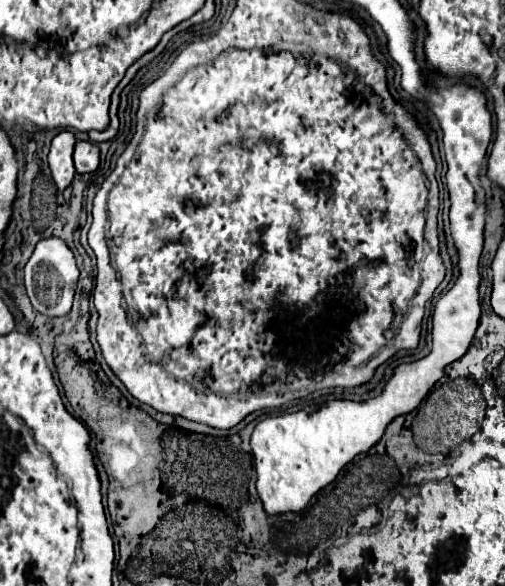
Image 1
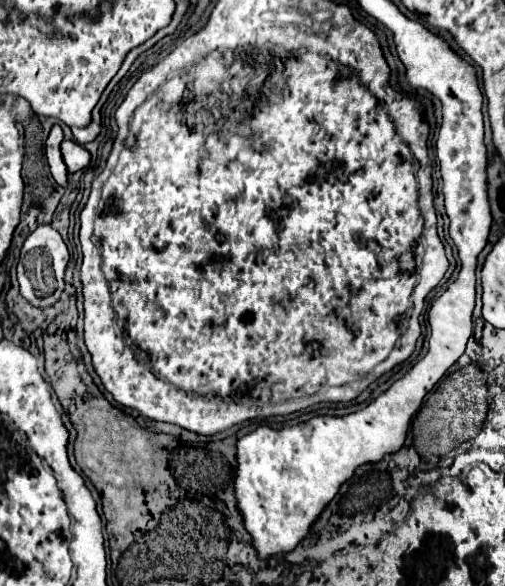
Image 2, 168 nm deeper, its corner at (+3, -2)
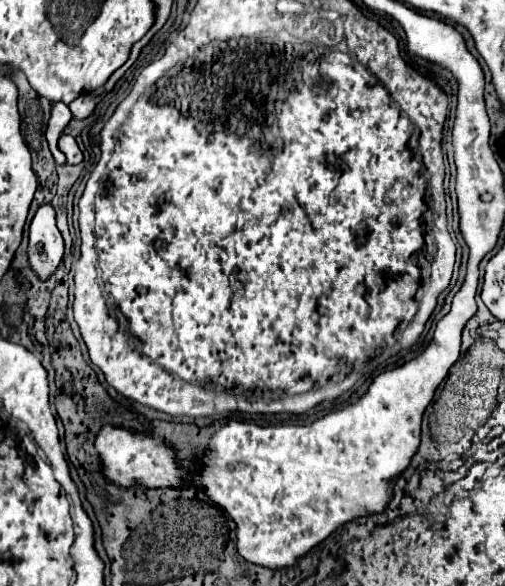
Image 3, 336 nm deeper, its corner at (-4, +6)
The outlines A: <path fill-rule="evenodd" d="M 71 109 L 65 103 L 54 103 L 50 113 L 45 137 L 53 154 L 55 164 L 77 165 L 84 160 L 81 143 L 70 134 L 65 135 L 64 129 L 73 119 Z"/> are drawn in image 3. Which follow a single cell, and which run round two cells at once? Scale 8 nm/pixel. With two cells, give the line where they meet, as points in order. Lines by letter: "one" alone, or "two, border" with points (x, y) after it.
A: two, border (63, 133), (58, 139), (57, 146), (65, 156), (66, 163)

